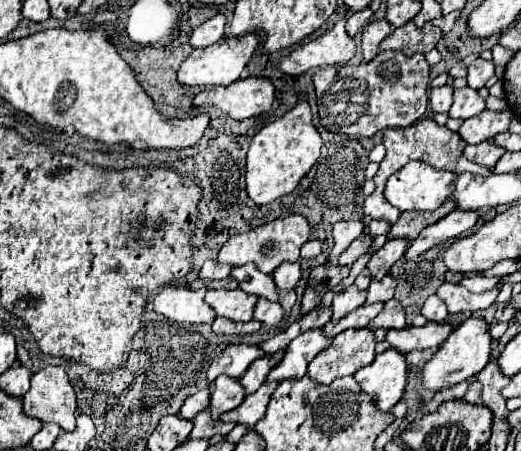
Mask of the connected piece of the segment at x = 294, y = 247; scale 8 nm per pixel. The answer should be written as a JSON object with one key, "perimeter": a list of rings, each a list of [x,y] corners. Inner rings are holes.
{"perimeter":[[[292,214],[286,218],[278,218],[274,222],[268,222],[264,226],[258,226],[250,232],[236,234],[232,236],[218,254],[218,260],[222,264],[232,264],[232,266],[242,266],[248,262],[254,262],[262,272],[272,274],[274,268],[278,268],[282,262],[296,262],[300,258],[300,248],[308,242],[310,238],[310,224],[304,216]]]}

